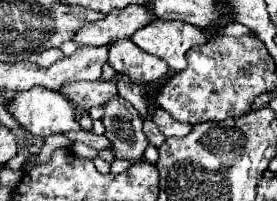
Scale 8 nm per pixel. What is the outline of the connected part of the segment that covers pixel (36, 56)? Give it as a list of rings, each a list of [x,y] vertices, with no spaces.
[[[51,48],[42,52],[36,52],[32,54],[30,60],[36,62],[40,67],[50,67],[50,64],[54,64],[56,60],[64,57],[64,54],[60,52],[58,48]]]

